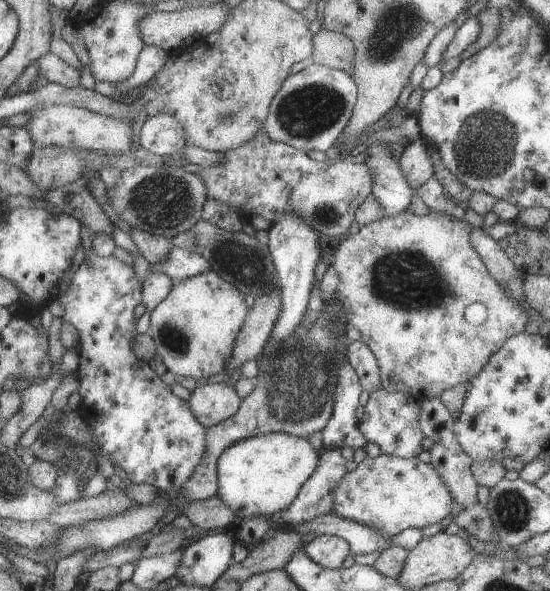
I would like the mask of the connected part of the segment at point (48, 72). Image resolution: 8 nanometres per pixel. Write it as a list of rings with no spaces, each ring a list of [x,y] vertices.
[[[50,51],[35,60],[39,69],[38,79],[42,83],[53,82],[67,88],[79,87],[81,71],[71,67]]]

